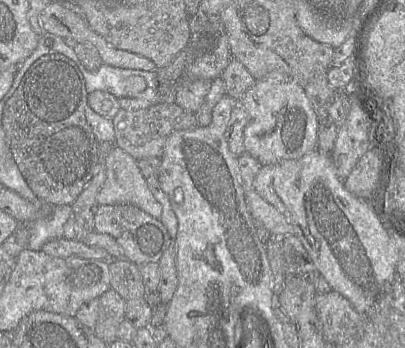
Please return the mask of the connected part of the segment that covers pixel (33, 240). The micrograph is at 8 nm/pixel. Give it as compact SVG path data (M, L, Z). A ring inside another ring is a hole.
M71 205L50 206L50 207L52 208L49 214L40 216L30 224L20 224L20 225L28 225L29 228L28 248L30 248L33 251L41 251L42 246L46 242L53 239L62 238L64 231L64 224L70 217L72 217Z

